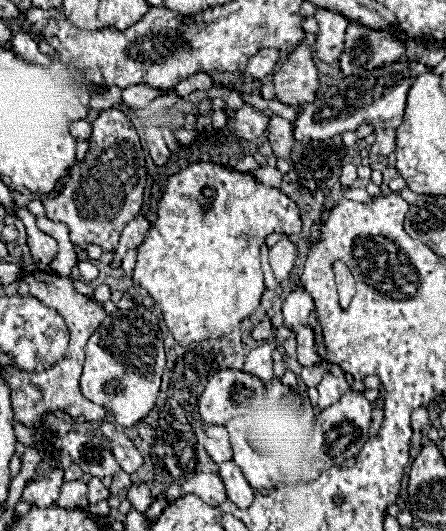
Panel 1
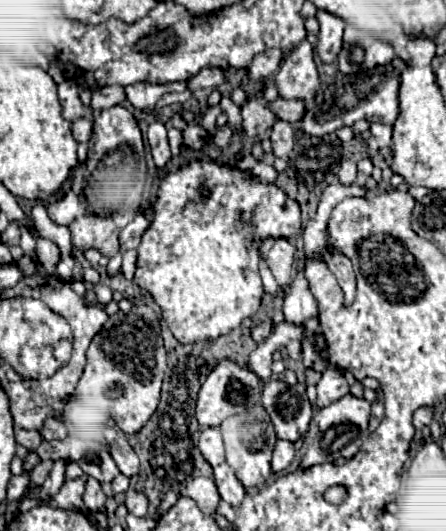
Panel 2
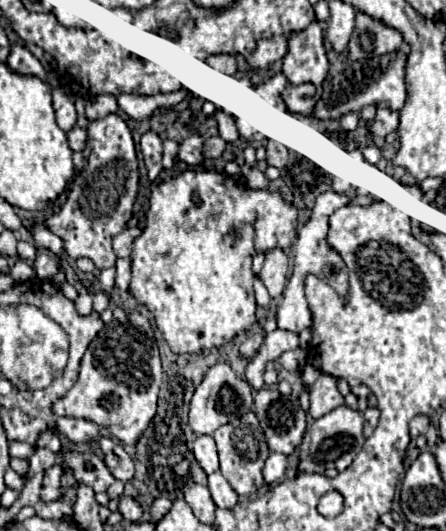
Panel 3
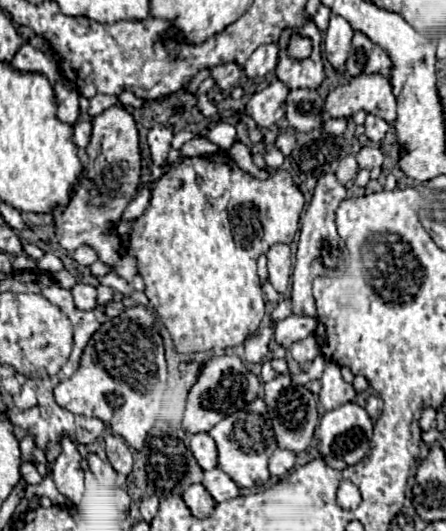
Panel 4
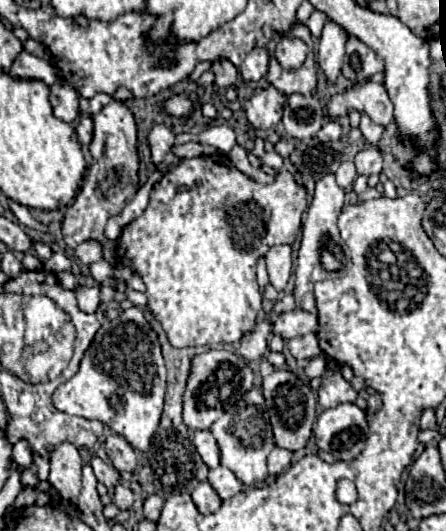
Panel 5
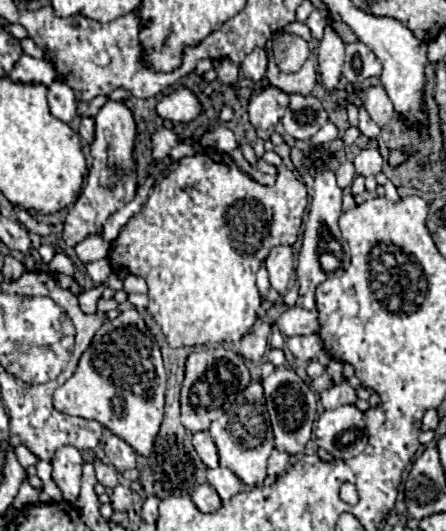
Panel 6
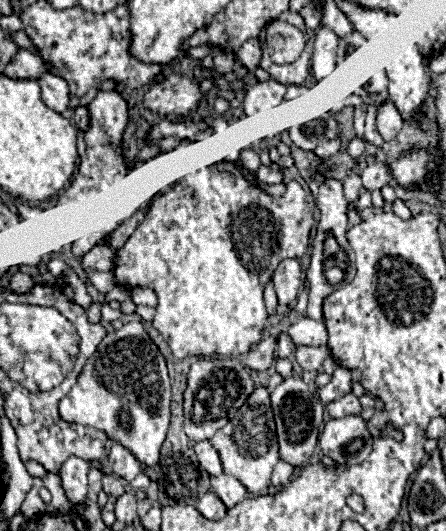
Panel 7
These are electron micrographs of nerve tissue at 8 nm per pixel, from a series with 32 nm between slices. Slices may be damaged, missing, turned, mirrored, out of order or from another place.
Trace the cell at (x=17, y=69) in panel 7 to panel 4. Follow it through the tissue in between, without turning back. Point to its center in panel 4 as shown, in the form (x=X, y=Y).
(x=29, y=60)

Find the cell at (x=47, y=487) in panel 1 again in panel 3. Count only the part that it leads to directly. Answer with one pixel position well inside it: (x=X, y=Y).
(x=51, y=489)

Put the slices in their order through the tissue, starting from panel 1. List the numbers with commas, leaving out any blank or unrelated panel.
1, 2, 3, 4, 5, 6, 7

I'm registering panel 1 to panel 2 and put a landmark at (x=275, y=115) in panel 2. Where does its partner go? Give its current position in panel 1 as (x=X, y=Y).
(x=273, y=116)

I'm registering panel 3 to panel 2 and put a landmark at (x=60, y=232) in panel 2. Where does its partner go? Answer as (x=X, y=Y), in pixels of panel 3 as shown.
(x=55, y=240)

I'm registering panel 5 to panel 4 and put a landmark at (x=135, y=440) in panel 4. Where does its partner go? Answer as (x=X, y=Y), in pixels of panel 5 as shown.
(x=138, y=438)

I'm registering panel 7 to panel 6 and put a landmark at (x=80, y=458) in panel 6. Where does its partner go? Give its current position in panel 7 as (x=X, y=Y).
(x=86, y=467)

